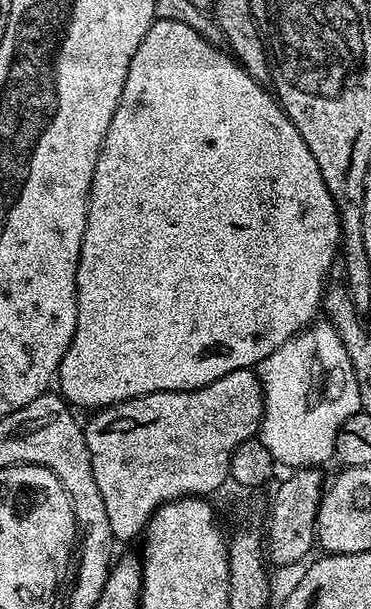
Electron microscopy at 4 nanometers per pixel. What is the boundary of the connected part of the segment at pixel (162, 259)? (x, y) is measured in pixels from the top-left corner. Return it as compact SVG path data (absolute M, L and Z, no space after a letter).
M154 20L143 39L143 43L139 43L139 51L135 51L135 55L131 59L131 67L127 71L127 79L123 83L123 95L115 107L111 127L107 127L103 147L99 151L99 159L95 163L95 175L89 192L87 223L85 224L85 234L81 240L81 258L77 264L77 326L75 327L75 335L63 355L55 378L56 384L58 386L61 384L61 389L59 388L60 396L64 397L70 406L76 407L78 410L81 408L96 411L105 408L106 405L130 401L136 397L151 395L152 393L188 391L207 387L211 383L215 383L215 379L223 379L223 375L227 375L231 371L253 369L263 359L267 359L267 355L271 355L271 351L275 351L280 345L287 343L287 339L291 339L296 333L300 333L316 318L313 316L319 313L321 299L327 288L325 276L328 275L333 261L335 265L335 254L338 252L340 243L341 224L339 223L339 215L335 203L331 199L331 191L327 191L327 183L323 183L323 175L319 175L319 163L315 163L315 155L311 155L311 147L307 147L307 143L303 143L303 135L299 135L299 131L293 126L289 116L281 110L281 104L277 101L276 96L262 82L251 79L251 75L247 75L245 68L238 61L233 60L228 52L222 51L207 42L191 27L187 27L187 24Z

